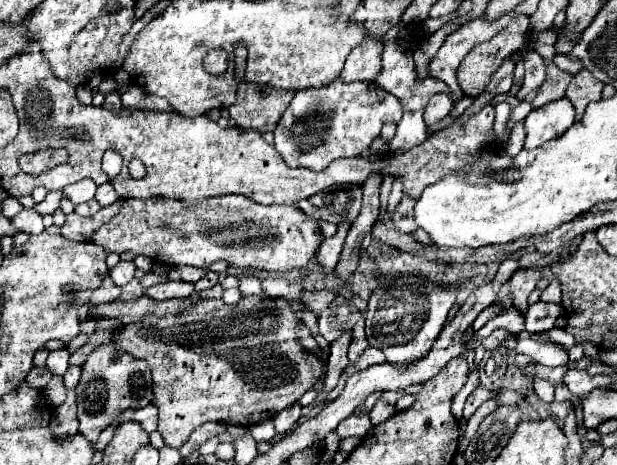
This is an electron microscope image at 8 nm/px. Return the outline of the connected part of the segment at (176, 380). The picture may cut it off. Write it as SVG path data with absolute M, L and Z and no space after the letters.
M244 296L238 306L228 306L222 300L198 300L178 316L144 316L144 320L128 324L124 330L116 332L114 344L134 358L148 362L154 380L152 402L160 412L158 432L166 446L180 448L204 422L258 424L288 408L288 404L296 402L314 386L322 370L318 370L318 358L312 352L300 352L296 324L298 318L284 298L262 300L258 296Z

